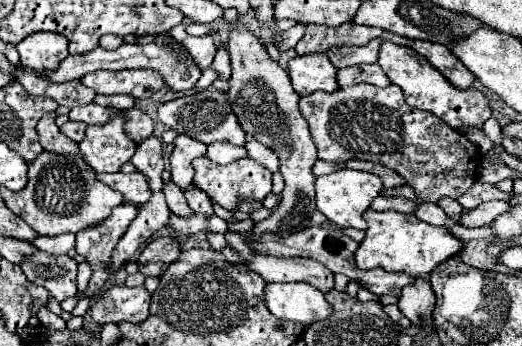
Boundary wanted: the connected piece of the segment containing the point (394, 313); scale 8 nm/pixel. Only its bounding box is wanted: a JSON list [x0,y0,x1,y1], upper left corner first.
[385,304,411,328]

